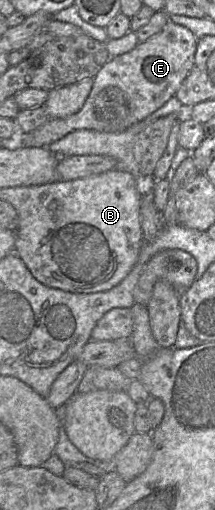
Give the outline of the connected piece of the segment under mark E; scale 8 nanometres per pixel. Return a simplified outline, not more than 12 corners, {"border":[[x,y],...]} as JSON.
{"border":[[171,20],[111,57],[82,108],[18,144],[121,132],[173,97],[198,39]]}

